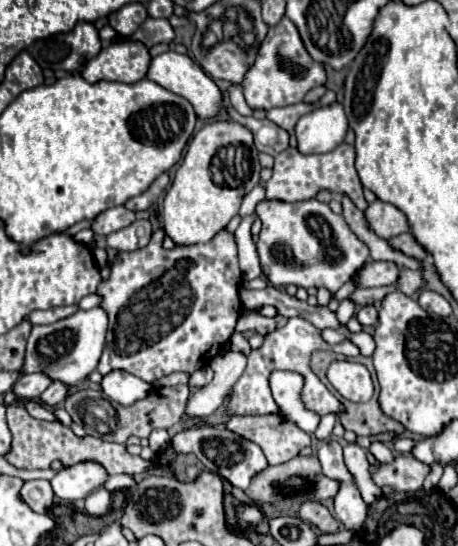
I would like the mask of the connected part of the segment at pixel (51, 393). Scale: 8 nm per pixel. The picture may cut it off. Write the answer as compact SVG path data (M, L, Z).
M53 382L43 394L41 394L41 400L45 402L45 404L49 404L49 406L59 406L65 398L67 398L67 394L69 394L69 390L71 390L71 386L63 386L63 382Z

